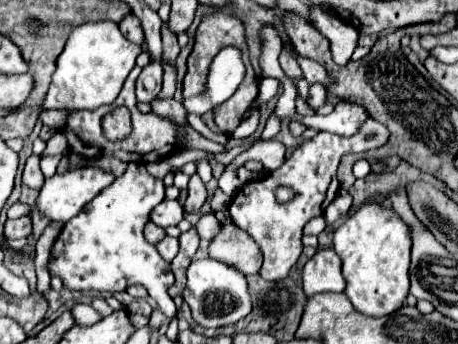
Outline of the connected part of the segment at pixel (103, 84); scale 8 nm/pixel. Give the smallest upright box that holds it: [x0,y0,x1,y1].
[45,21,141,109]

